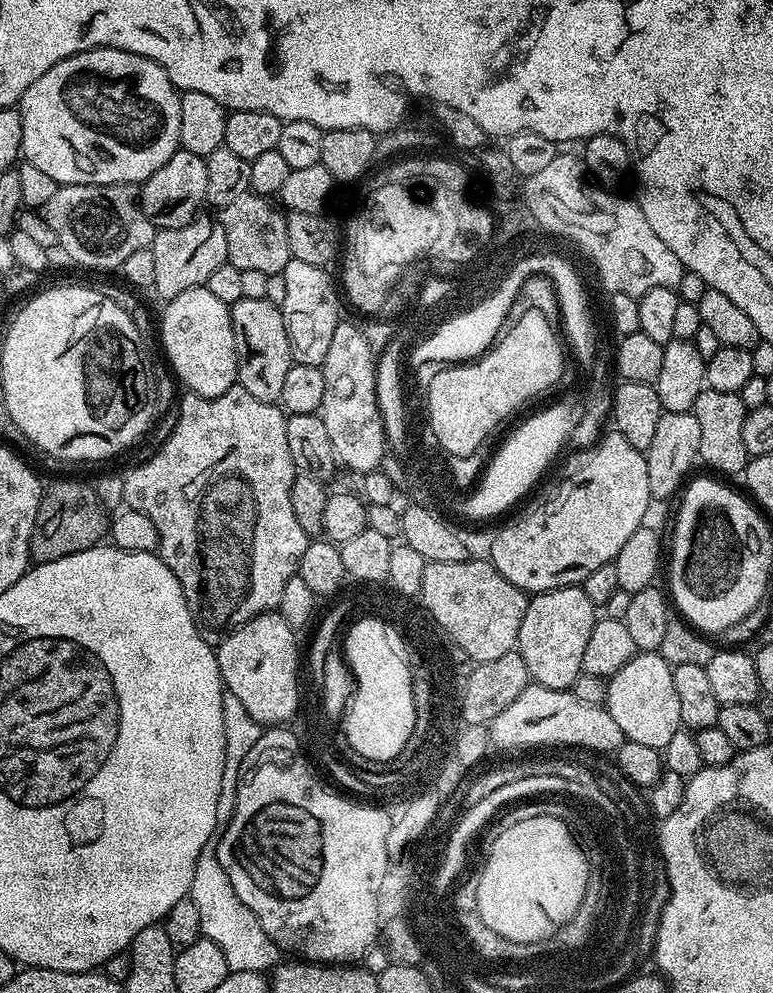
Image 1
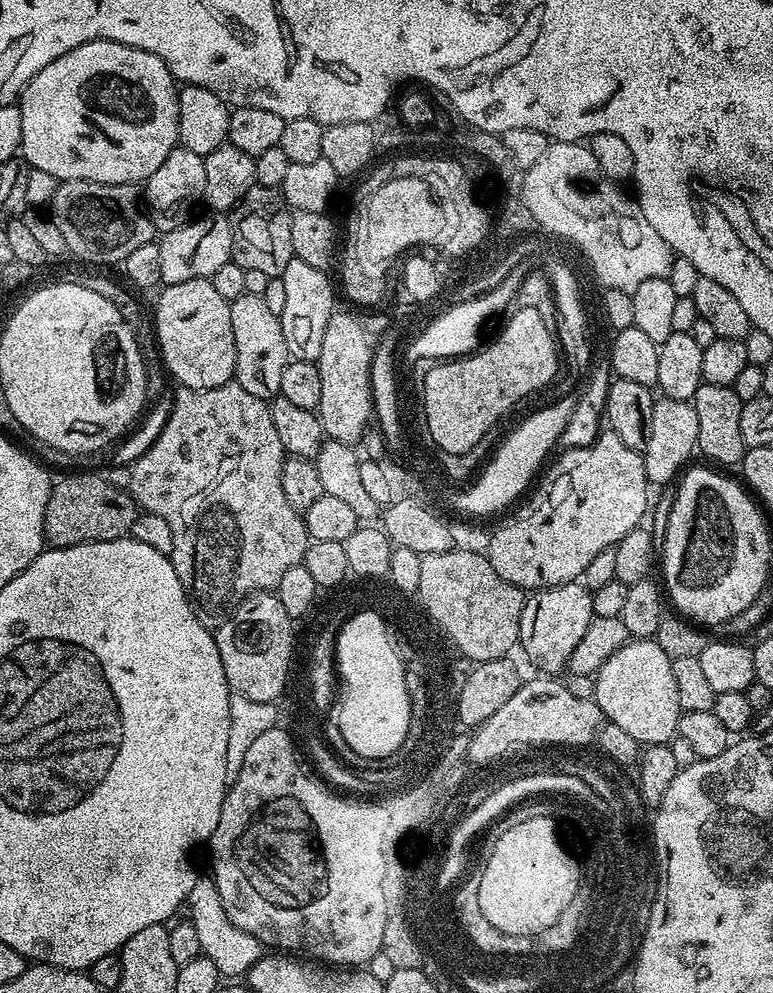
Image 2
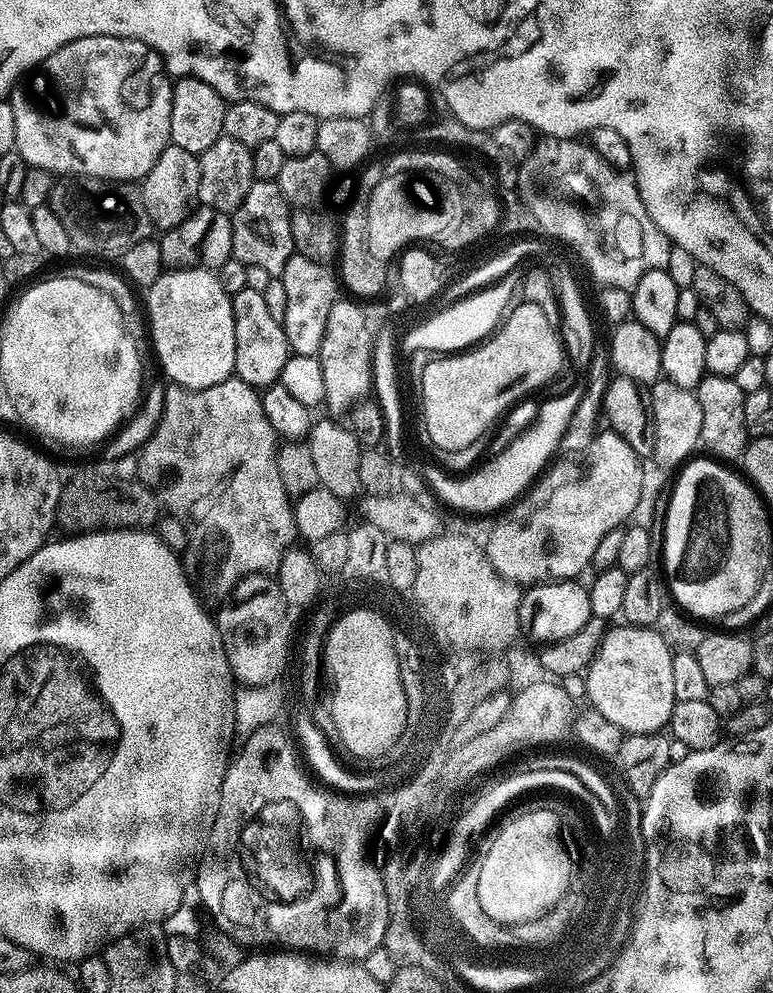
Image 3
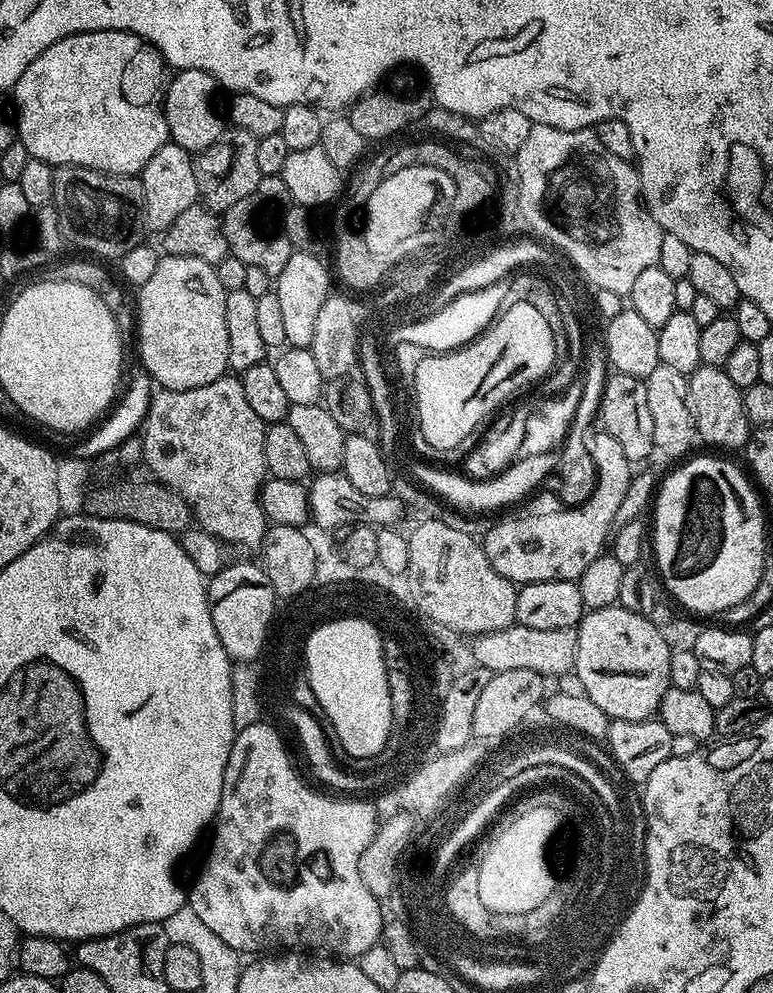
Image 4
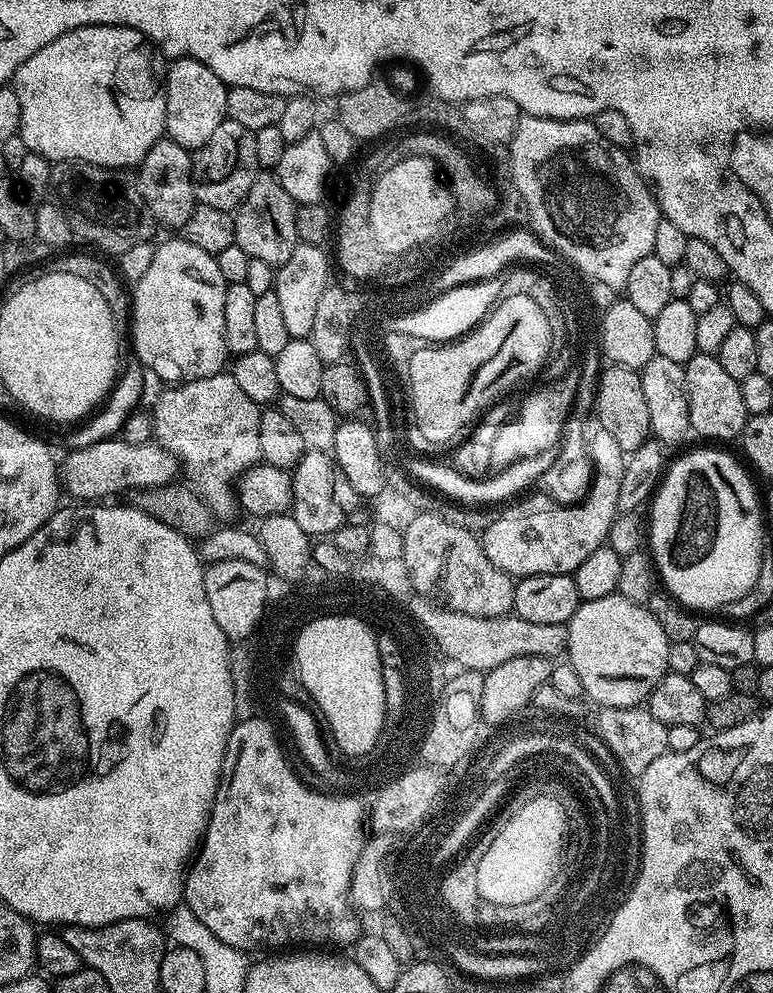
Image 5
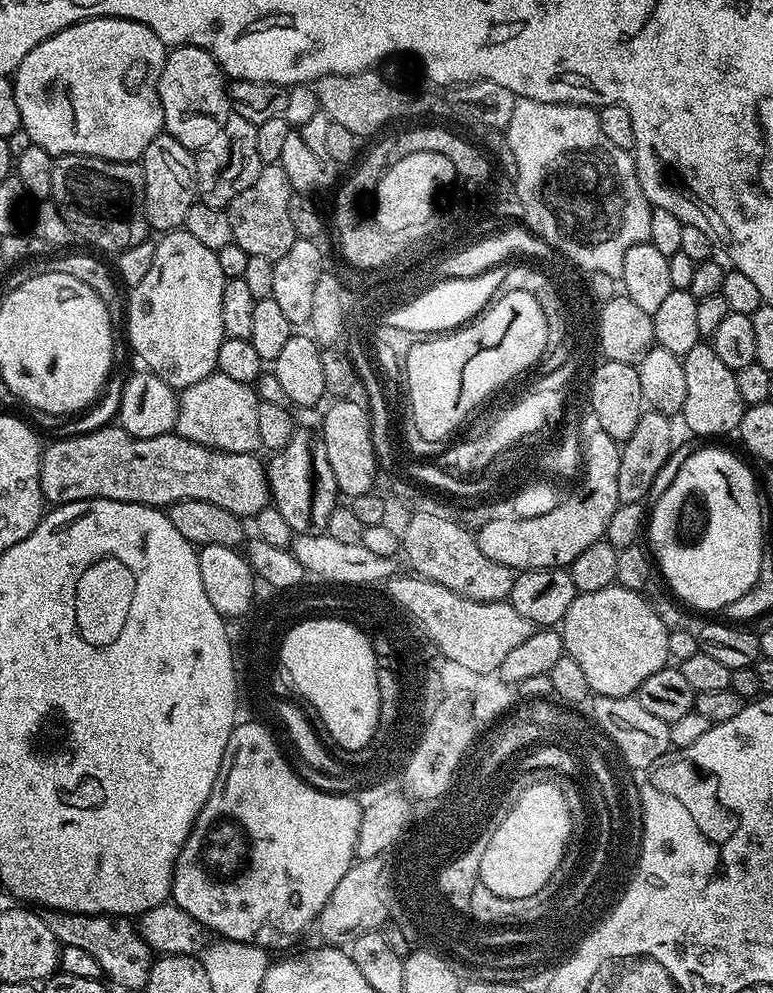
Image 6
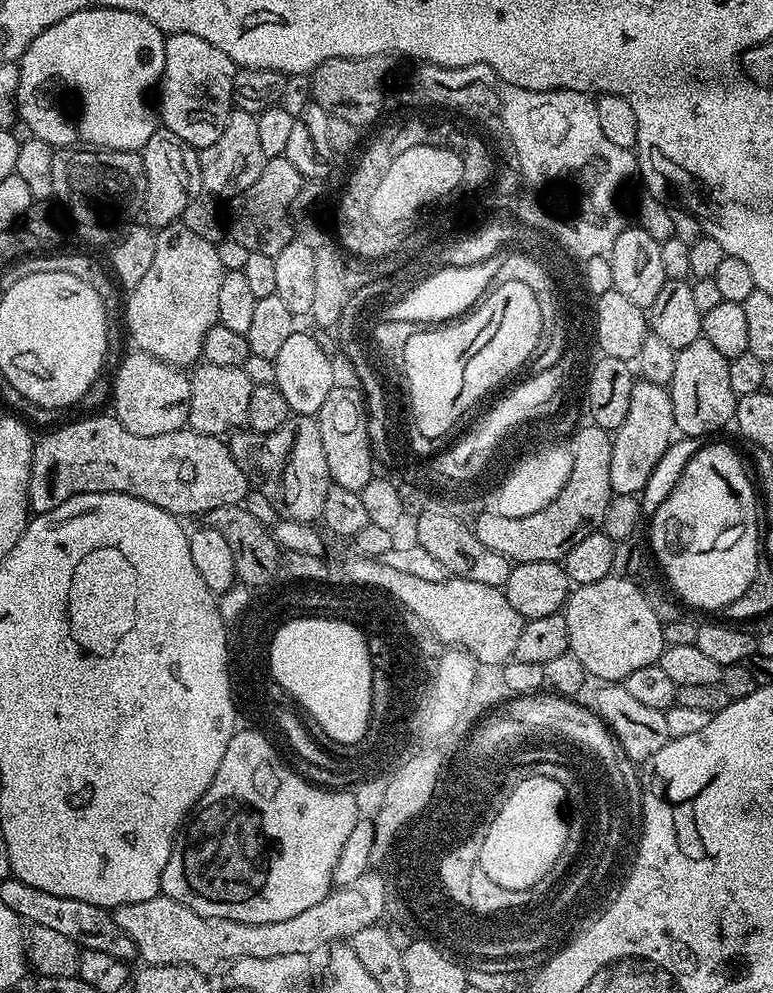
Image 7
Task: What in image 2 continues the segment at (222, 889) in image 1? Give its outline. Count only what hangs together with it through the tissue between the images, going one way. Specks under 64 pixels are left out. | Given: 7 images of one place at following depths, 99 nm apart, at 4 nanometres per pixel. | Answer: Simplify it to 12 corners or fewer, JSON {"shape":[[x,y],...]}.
{"shape":[[198,878],[186,916],[221,977],[247,977],[265,955],[234,926],[216,881]]}

